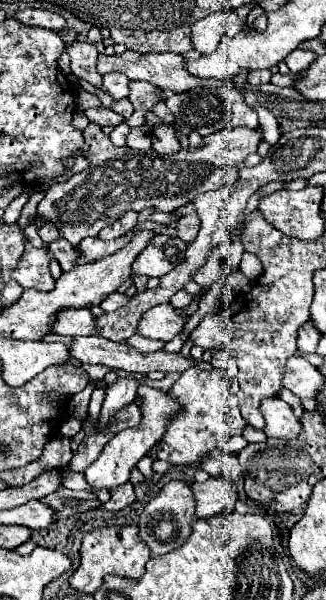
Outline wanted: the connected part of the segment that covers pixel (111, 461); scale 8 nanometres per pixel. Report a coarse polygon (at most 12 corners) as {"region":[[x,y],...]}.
{"region":[[138,386],[142,424],[118,432],[86,468],[92,490],[130,480],[180,410],[166,392]]}

